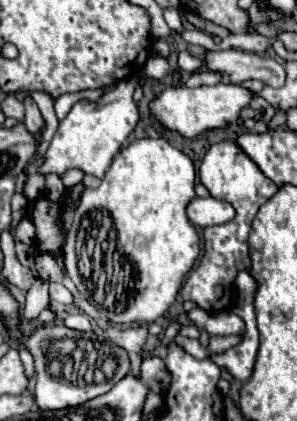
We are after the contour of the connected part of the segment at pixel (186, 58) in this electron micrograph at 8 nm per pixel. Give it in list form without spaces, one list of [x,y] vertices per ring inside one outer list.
[[[182,51],[182,53],[178,55],[178,67],[180,67],[184,73],[194,73],[194,71],[198,71],[198,69],[204,67],[204,59],[202,59],[202,57],[196,57],[196,55],[188,53],[188,51]]]

